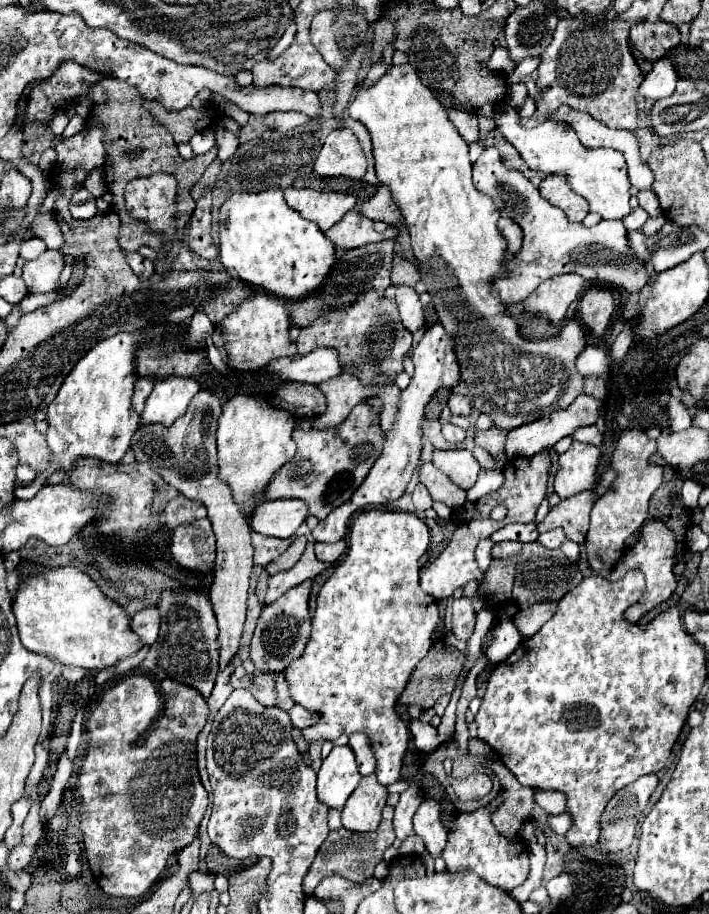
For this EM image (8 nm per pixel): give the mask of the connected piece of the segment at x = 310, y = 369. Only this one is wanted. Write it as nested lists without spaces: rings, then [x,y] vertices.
[[[325,347],[303,357],[295,355],[295,357],[271,359],[271,363],[265,365],[263,369],[271,375],[277,375],[283,381],[299,381],[299,383],[313,383],[313,385],[319,385],[327,379],[341,375],[337,351]]]

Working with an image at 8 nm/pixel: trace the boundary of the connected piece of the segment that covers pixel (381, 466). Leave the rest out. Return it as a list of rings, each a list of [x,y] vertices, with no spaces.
[[[439,321],[425,331],[423,339],[415,347],[413,363],[415,363],[415,373],[407,389],[403,389],[399,395],[399,411],[397,411],[393,429],[383,431],[385,445],[383,445],[381,457],[373,465],[373,471],[369,471],[365,483],[361,483],[361,487],[353,493],[353,499],[337,507],[337,511],[333,511],[333,515],[329,515],[327,519],[319,521],[319,525],[313,529],[313,537],[317,541],[325,541],[325,543],[341,541],[347,533],[347,523],[353,513],[365,509],[367,505],[385,505],[403,497],[413,473],[421,467],[421,449],[423,449],[421,425],[425,419],[425,407],[431,401],[431,397],[437,393],[437,389],[441,387],[453,389],[455,385],[459,385],[459,363],[455,357],[453,337],[443,329]]]

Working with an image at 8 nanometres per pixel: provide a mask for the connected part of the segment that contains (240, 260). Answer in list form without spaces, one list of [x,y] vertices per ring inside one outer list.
[[[267,189],[263,193],[233,193],[221,207],[219,241],[225,269],[231,269],[241,281],[261,287],[263,291],[287,301],[303,301],[309,295],[315,295],[325,285],[333,263],[337,263],[333,243],[313,221],[303,219],[297,211],[287,207],[281,189]]]

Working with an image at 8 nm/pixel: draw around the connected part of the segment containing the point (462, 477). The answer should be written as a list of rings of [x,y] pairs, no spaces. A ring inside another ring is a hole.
[[[435,451],[433,453],[433,463],[461,489],[469,491],[479,473],[479,463],[473,457],[471,451]]]

